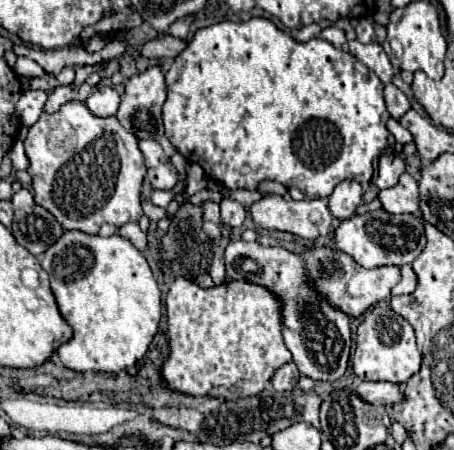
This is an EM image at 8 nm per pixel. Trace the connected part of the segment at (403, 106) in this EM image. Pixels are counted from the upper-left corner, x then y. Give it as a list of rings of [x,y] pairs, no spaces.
[[[388,83],[384,87],[384,99],[386,99],[386,107],[390,111],[390,115],[394,119],[400,119],[406,111],[410,111],[410,101],[406,99],[406,95],[402,91],[396,89],[396,85]]]

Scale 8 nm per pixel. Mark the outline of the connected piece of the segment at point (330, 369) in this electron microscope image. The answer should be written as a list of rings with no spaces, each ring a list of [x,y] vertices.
[[[232,241],[224,251],[224,263],[228,279],[270,287],[270,291],[286,303],[282,335],[302,375],[316,381],[336,381],[346,373],[350,355],[350,317],[342,315],[342,311],[334,311],[330,303],[318,299],[318,293],[312,287],[306,287],[306,271],[300,255],[294,255],[284,247],[262,247],[258,241]]]

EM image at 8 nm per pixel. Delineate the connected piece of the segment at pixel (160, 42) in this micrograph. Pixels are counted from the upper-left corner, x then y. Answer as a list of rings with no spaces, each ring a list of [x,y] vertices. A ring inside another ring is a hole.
[[[166,35],[164,39],[152,39],[142,47],[142,55],[148,59],[174,59],[186,49],[186,41]]]

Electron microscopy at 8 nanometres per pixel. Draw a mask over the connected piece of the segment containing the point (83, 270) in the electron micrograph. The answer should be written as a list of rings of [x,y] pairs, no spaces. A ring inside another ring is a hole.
[[[64,231],[40,263],[50,273],[62,317],[74,329],[74,337],[56,351],[68,369],[118,373],[146,355],[158,331],[162,299],[146,257],[126,237]]]

